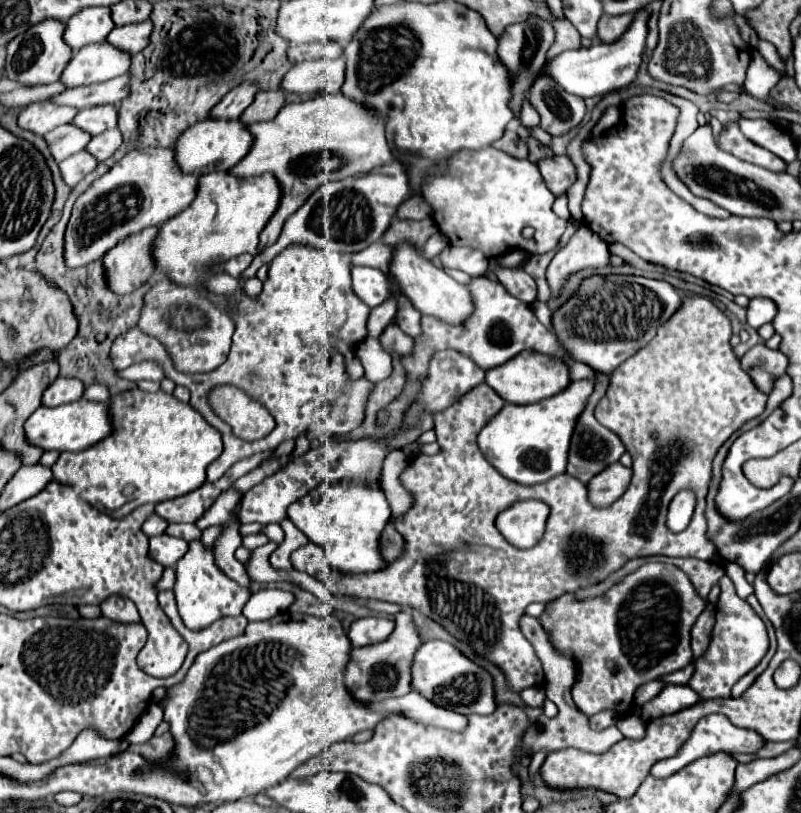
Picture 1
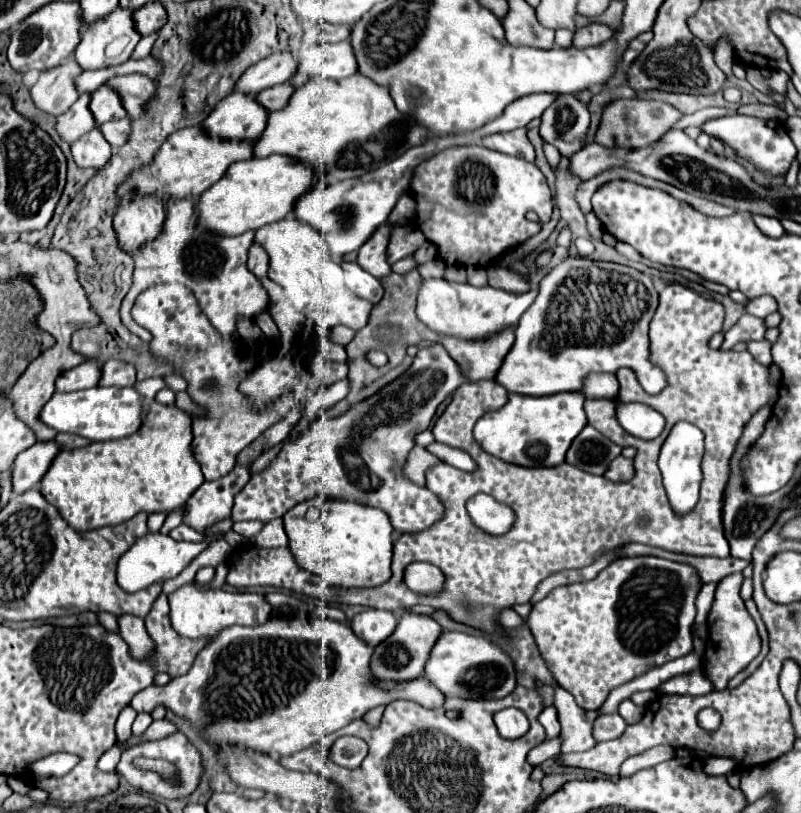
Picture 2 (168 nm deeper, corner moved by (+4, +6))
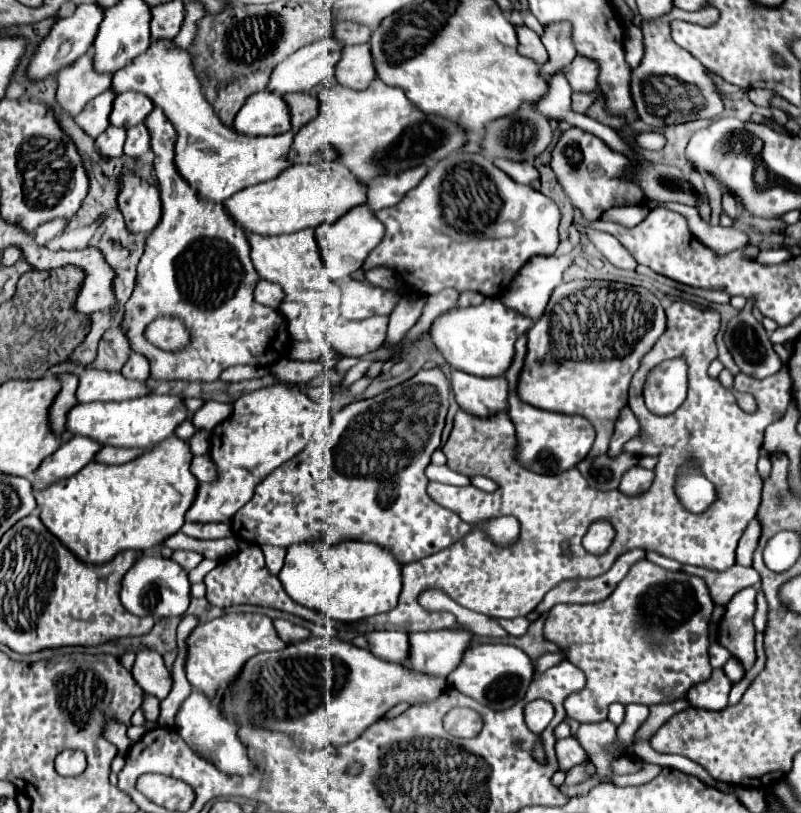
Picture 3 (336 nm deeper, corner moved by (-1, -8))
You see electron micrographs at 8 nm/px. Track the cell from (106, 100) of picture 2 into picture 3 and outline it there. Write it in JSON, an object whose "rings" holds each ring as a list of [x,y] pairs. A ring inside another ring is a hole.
{"rings":[[[122,92],[114,98],[112,112],[110,112],[110,124],[120,126],[120,128],[136,126],[142,122],[142,118],[146,118],[146,114],[150,114],[152,108],[154,104],[144,94]]]}

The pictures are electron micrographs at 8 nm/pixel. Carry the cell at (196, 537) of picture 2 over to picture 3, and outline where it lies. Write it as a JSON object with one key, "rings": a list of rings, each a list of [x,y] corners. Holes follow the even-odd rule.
{"rings":[[[176,550],[172,554],[172,560],[176,560],[182,568],[192,570],[202,562],[202,554],[196,554],[196,552],[190,552],[190,550]]]}

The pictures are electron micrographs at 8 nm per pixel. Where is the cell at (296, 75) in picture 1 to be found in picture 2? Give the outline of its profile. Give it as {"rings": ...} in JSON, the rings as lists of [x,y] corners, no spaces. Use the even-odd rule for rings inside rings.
{"rings":[[[349,40],[335,44],[319,44],[317,48],[299,50],[299,72],[307,72],[309,76],[325,76],[325,78],[347,78],[357,72],[357,60]]]}

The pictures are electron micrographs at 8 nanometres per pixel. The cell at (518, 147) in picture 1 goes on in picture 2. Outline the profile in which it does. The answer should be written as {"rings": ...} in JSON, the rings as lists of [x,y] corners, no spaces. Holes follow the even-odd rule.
{"rings":[[[517,128],[517,130],[511,130],[511,132],[485,136],[481,140],[481,144],[491,148],[491,150],[497,150],[497,152],[523,158],[527,162],[535,160],[535,150],[533,150],[533,146],[527,138],[527,128]]]}

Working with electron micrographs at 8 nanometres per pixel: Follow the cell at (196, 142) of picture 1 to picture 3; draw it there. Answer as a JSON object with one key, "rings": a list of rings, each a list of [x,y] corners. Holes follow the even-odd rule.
{"rings":[[[252,94],[234,118],[234,130],[244,136],[278,136],[290,130],[290,116],[280,94]]]}

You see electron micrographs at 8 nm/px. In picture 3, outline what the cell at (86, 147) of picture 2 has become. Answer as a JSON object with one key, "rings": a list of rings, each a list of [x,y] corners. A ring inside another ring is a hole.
{"rings":[[[110,126],[102,136],[96,138],[96,152],[102,160],[112,160],[122,156],[122,142],[126,138],[126,130]]]}

